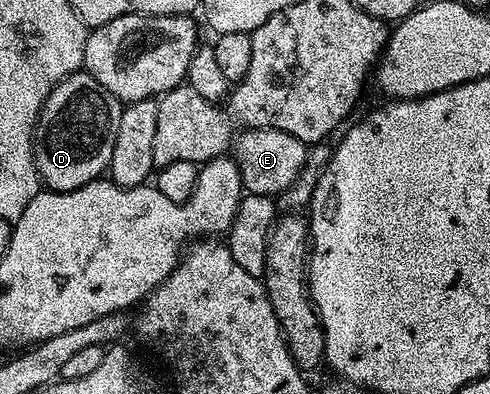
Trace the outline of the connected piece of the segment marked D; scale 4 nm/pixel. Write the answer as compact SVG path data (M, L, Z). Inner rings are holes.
M87 70L75 72L54 85L44 100L32 137L34 162L45 189L78 190L107 173L110 154L114 154L121 107L121 101Z

